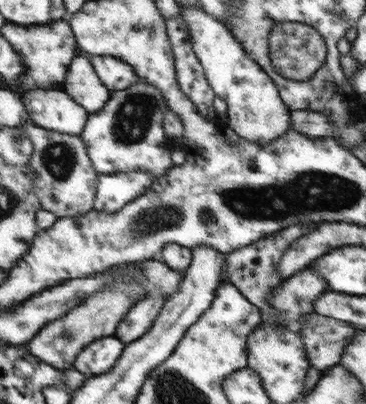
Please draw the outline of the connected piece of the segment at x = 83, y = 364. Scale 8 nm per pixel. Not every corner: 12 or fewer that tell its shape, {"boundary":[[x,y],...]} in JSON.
{"boundary":[[104,336],[79,355],[76,368],[89,378],[108,374],[128,344]]}

